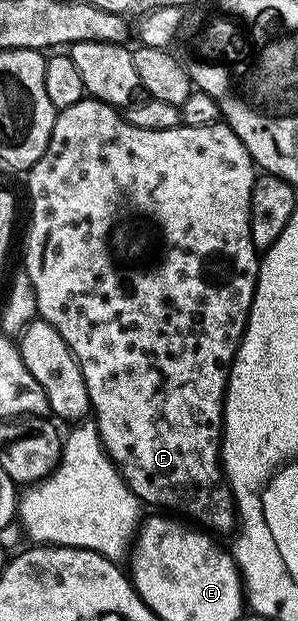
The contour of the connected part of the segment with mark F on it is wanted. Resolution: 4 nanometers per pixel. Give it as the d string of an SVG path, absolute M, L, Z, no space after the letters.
M87 97L55 114L48 149L44 149L40 161L36 161L30 168L28 178L30 232L26 235L24 274L32 281L38 315L48 321L48 325L52 325L60 337L64 337L68 349L72 349L84 373L92 422L98 429L107 457L116 464L128 489L143 504L151 503L154 506L151 508L165 509L170 513L183 511L187 520L197 521L211 532L233 532L239 518L234 494L222 473L222 402L226 400L230 366L234 363L234 354L238 351L242 334L246 332L258 280L260 255L250 236L250 194L256 178L254 158L240 137L236 137L236 133L224 121L203 127L179 125L159 131L140 129L128 122L119 108L109 107L98 99Z

